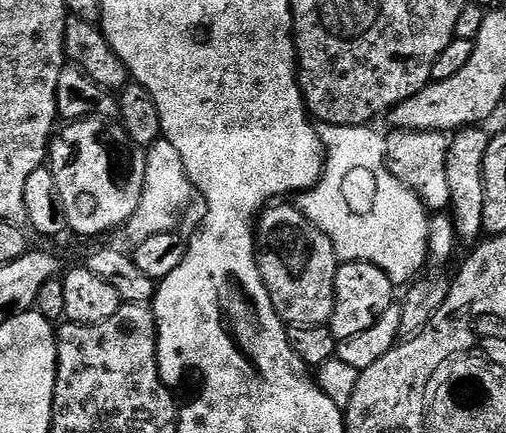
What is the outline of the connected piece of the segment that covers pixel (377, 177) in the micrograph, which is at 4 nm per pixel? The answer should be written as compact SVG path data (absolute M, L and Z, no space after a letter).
M321 124L317 128L317 137L321 140L321 147L325 155L321 179L317 181L317 184L313 188L306 188L304 192L296 197L295 207L331 242L338 261L348 262L358 260L359 262L374 264L375 266L379 266L379 270L383 270L383 274L387 274L387 278L393 280L394 285L408 285L422 271L420 268L423 266L426 267L427 264L427 226L429 225L430 213L423 206L423 202L419 202L419 198L415 194L411 194L411 190L407 190L407 186L403 186L387 170L387 166L385 165L385 142L382 133L377 133L373 129L373 126L335 126L334 124Z

